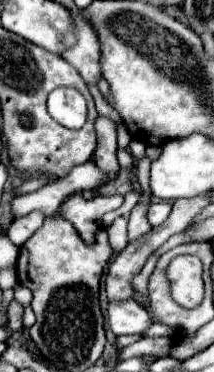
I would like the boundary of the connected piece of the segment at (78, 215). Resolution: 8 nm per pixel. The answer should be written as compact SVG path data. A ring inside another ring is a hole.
M77 196L77 200L65 200L61 204L61 216L71 222L85 244L93 244L97 230L101 230L101 218L103 214L119 208L123 204L123 196L97 196L91 200L85 200L83 196Z

